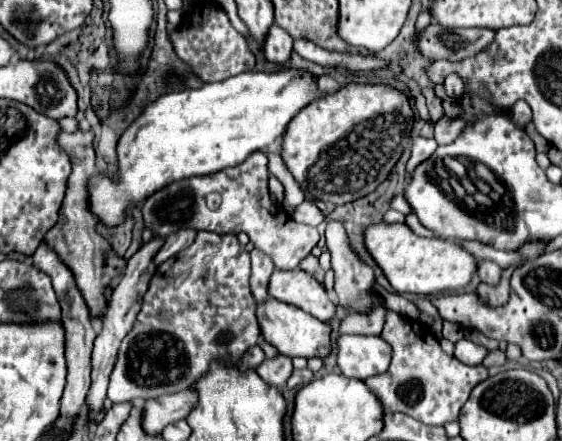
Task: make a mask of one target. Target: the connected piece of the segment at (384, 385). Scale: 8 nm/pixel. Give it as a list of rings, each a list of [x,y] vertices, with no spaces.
[[[389,311],[381,337],[393,349],[391,365],[385,373],[365,379],[365,383],[383,401],[385,413],[401,411],[427,425],[445,425],[449,421],[457,421],[473,387],[487,379],[485,365],[465,365],[457,357],[447,355],[431,329],[411,317]]]

